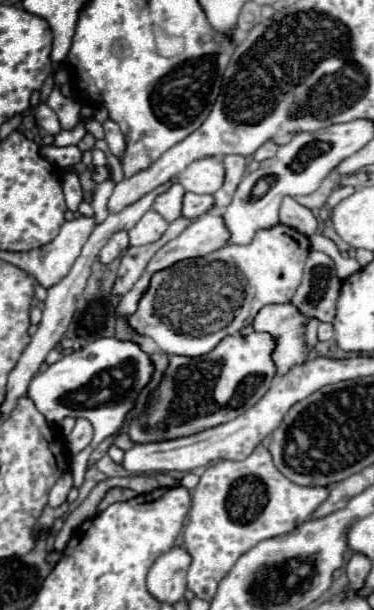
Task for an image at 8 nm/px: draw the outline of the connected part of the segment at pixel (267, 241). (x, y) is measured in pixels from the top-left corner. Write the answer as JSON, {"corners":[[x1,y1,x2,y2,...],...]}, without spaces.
{"corners":[[283,224,259,230,249,244,227,244,209,256,181,260,173,268,155,272,149,280,149,292,141,296,137,312,125,322,137,334,153,338,165,354,203,356,227,334,251,324,265,304,291,300,301,282,307,254,309,240,297,230]]}

